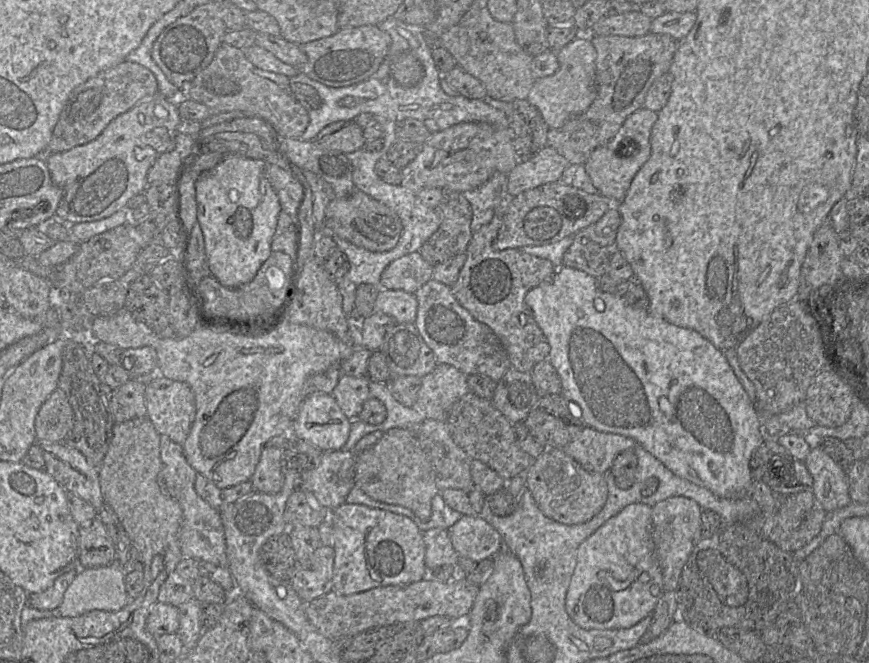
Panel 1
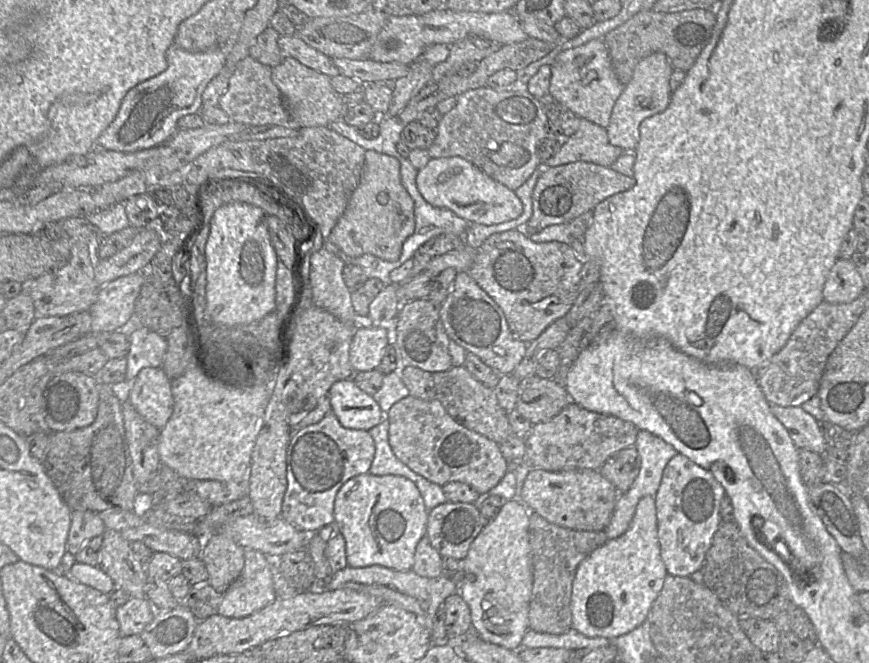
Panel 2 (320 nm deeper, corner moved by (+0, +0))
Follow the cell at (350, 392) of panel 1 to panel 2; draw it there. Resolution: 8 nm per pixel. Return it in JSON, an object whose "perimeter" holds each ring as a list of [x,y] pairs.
{"perimeter":[[[358,325],[349,354],[354,372],[377,369],[383,349],[390,342],[392,342],[392,326]]]}

